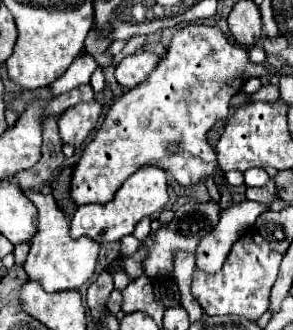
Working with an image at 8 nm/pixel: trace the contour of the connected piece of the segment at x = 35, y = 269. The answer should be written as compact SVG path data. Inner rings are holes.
M23 191L39 210L39 230L29 242L29 254L25 260L25 270L31 280L39 280L47 292L59 290L77 290L81 288L95 272L95 262L99 256L99 244L87 236L71 236L71 220L57 206L53 196L43 196L34 191Z

